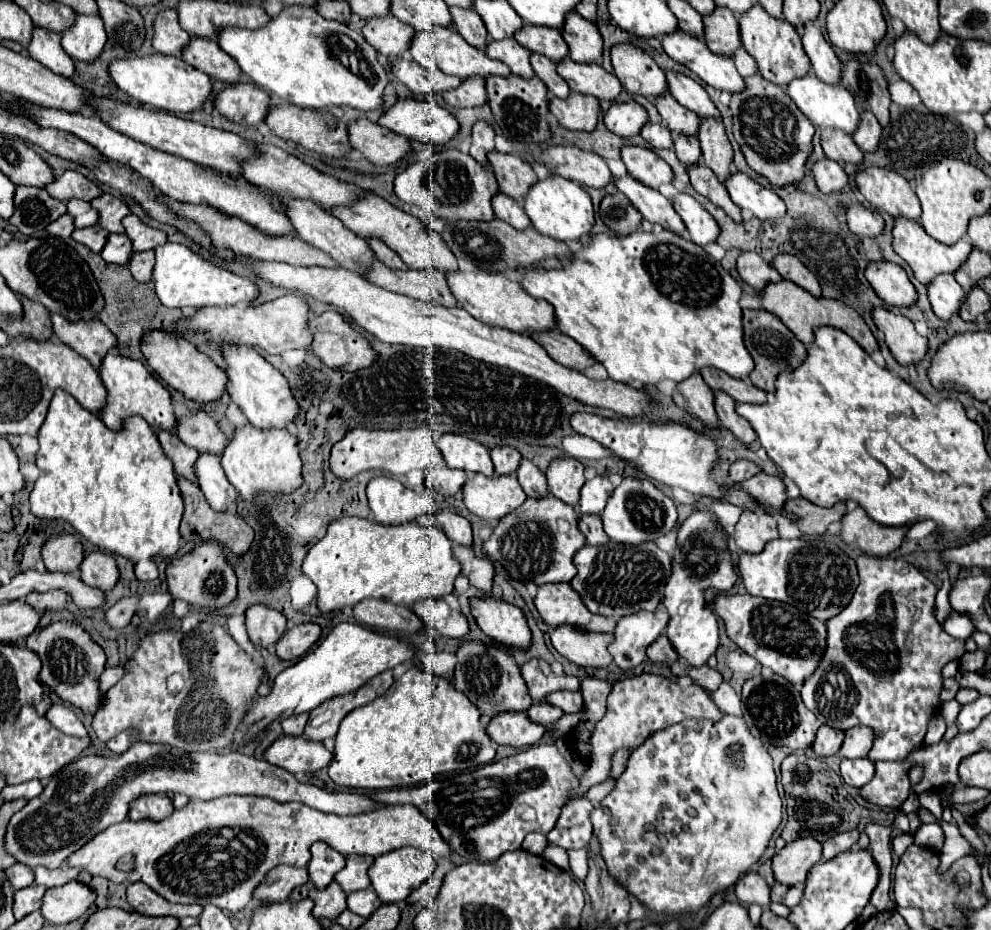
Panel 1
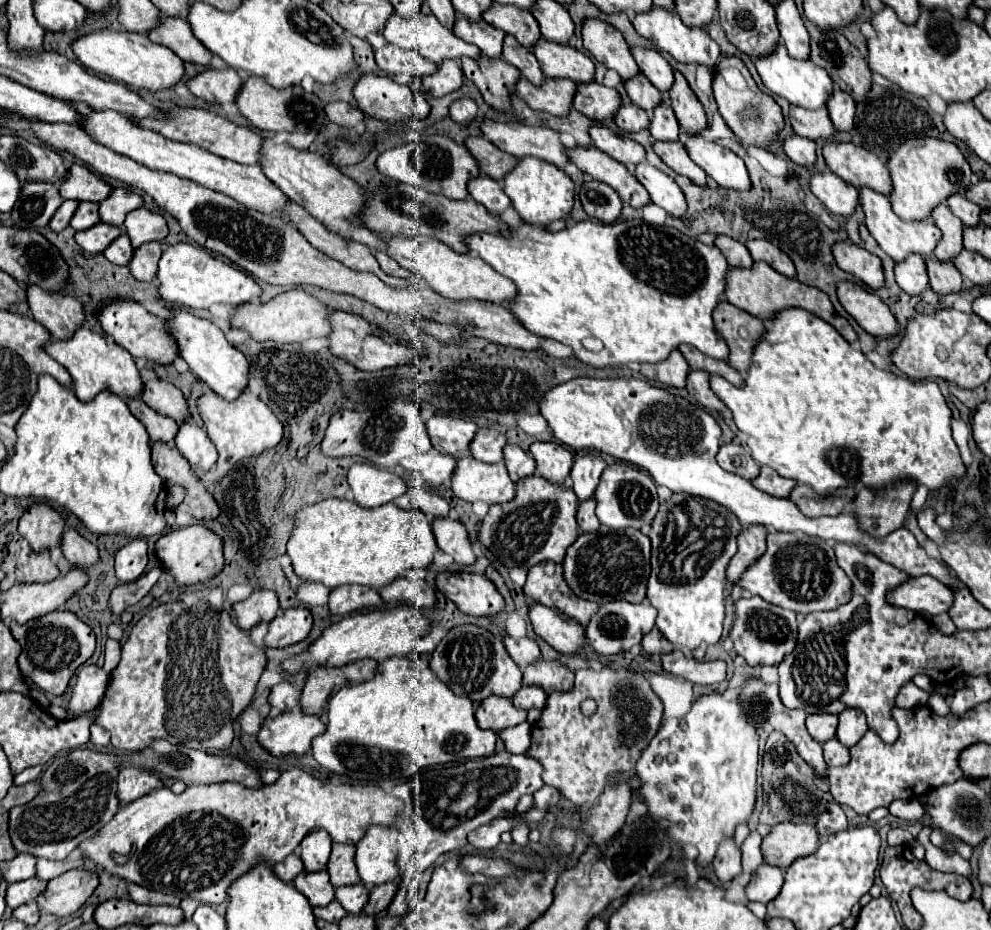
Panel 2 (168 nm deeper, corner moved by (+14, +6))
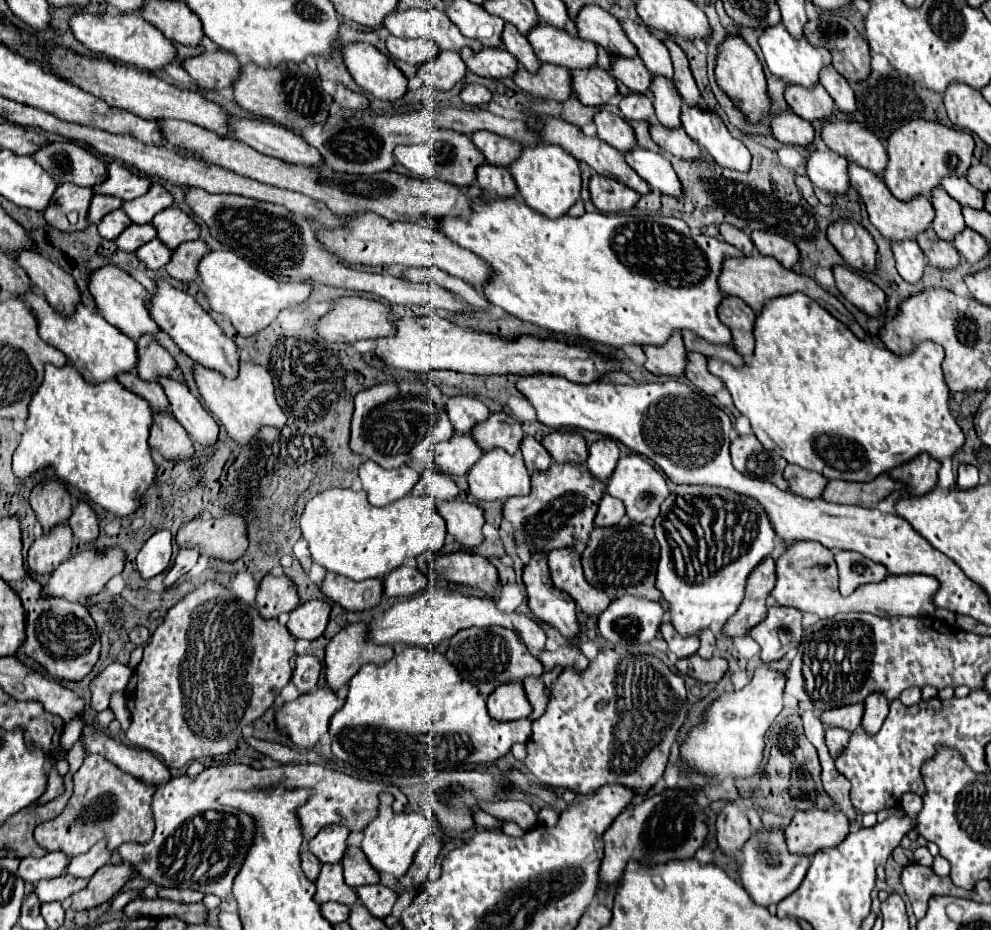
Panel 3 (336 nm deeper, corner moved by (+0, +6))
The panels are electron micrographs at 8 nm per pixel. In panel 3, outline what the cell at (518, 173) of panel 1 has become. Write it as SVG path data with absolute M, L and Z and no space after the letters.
M475 131L473 143L479 147L479 151L485 155L487 163L497 167L509 167L513 161L519 159L523 147L511 139L499 137L489 131Z

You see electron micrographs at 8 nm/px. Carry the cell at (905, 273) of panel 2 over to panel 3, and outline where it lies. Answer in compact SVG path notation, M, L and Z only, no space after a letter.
M915 241L893 243L893 255L897 261L897 271L905 281L909 283L921 281L923 271L927 267L927 257Z

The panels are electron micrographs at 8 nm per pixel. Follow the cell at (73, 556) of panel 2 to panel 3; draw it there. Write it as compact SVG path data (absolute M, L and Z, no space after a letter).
M83 501L73 509L73 515L69 519L69 527L73 531L73 537L79 537L87 545L91 545L99 537L95 511Z

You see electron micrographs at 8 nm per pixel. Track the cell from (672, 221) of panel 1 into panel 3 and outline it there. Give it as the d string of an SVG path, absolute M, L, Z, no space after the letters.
M541 117L541 121L543 121L543 127L539 129L541 131L541 135L543 135L543 141L545 143L553 143L553 145L559 145L559 147L563 147L569 155L573 155L577 161L583 161L583 163L587 163L589 167L593 167L599 175L605 175L605 173L609 173L609 177L613 177L615 181L621 181L623 185L627 185L627 187L631 187L631 189L635 189L637 193L641 193L641 195L647 195L647 193L651 193L651 189L649 189L649 185L623 161L623 155L619 153L619 151L615 151L611 145L607 145L607 143L603 143L601 139L597 139L597 137L585 137L583 135L583 131L579 129L579 127L575 127L575 125L571 125L571 123L567 123L567 121L563 121L563 119L553 119L553 117Z

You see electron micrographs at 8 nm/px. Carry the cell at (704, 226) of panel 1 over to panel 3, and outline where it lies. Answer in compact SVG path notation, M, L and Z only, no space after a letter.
M639 147L627 153L625 161L639 173L639 177L649 183L651 189L657 189L669 197L683 197L683 187L679 185L675 169L671 169L671 163L659 153Z

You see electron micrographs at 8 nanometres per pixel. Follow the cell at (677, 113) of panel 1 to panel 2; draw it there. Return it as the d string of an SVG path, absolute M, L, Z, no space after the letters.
M641 73L623 81L623 85L625 85L625 91L627 91L629 99L637 107L645 109L647 113L651 113L657 107L657 101L661 101L661 93L657 89L653 89L649 79L645 79Z

